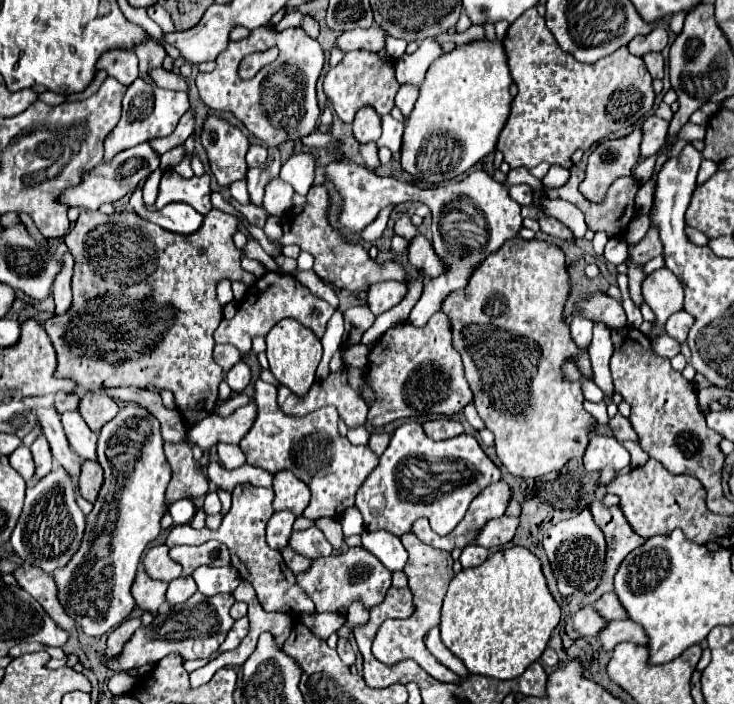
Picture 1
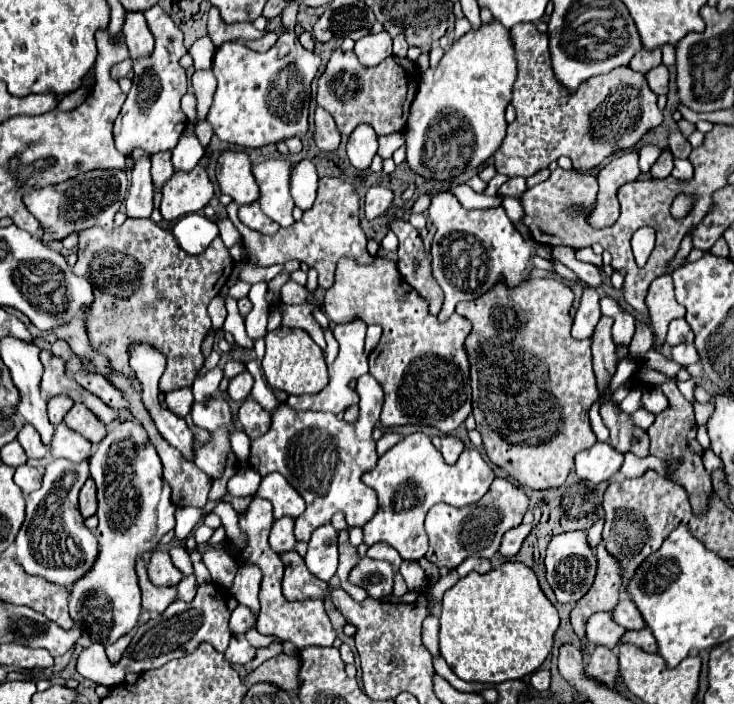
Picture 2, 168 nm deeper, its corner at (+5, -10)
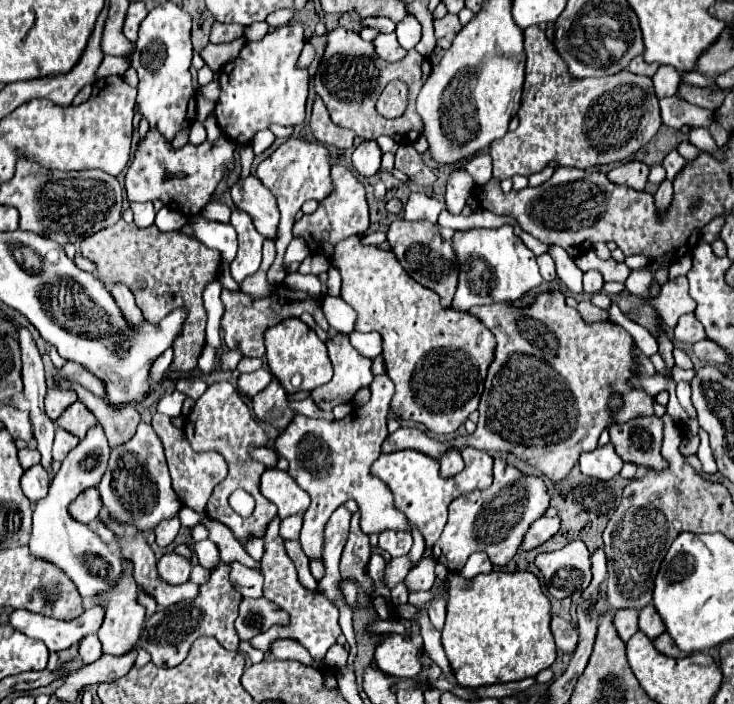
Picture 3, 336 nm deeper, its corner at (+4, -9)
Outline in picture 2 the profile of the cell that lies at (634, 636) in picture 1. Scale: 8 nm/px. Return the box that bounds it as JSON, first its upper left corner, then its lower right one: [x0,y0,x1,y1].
[622,627,658,653]

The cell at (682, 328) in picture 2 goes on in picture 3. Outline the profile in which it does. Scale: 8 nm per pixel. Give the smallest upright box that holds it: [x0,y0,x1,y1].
[675,314,705,344]

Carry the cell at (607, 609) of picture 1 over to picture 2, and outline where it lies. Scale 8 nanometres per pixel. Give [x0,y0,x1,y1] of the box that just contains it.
[612,597,646,631]

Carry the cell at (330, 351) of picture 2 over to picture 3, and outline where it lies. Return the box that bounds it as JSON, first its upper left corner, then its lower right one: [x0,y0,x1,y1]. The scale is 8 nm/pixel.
[221,284,329,358]

